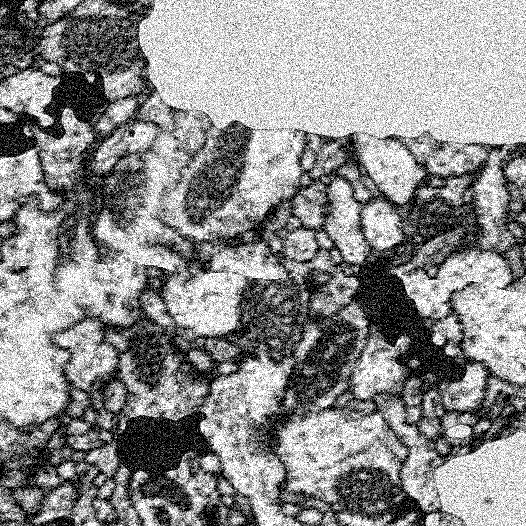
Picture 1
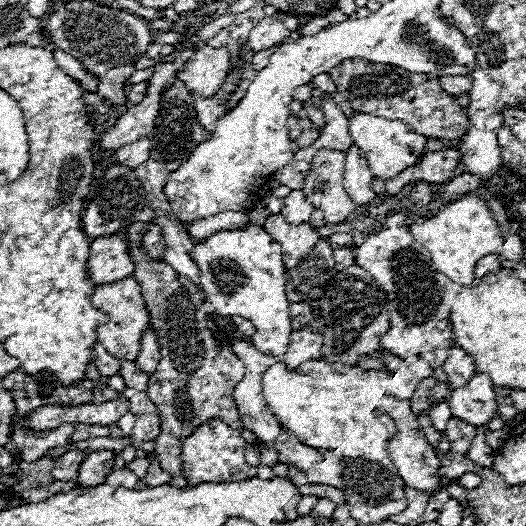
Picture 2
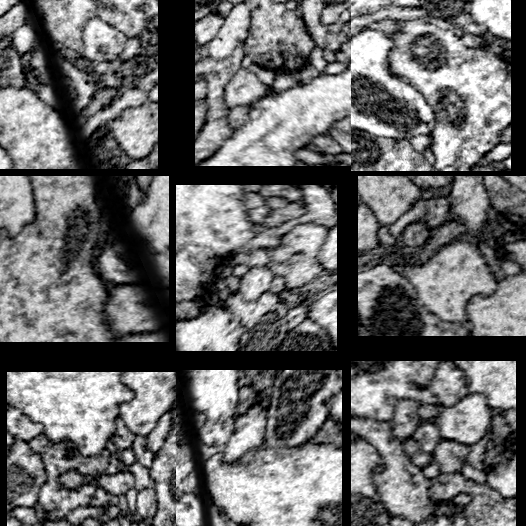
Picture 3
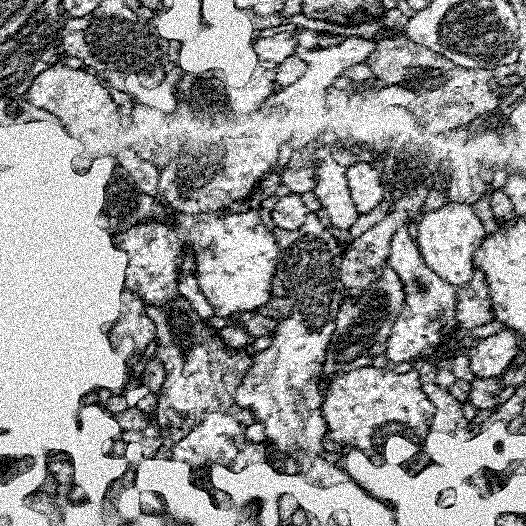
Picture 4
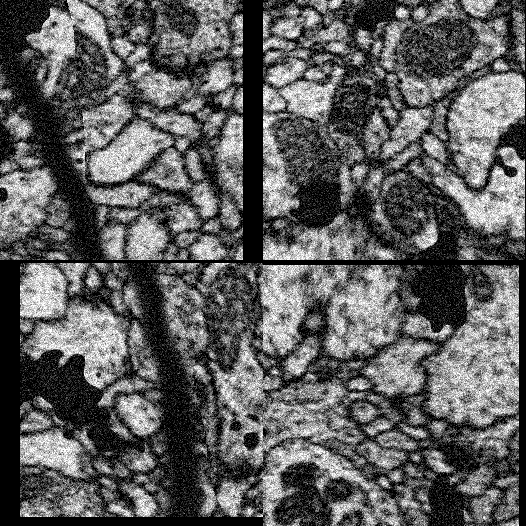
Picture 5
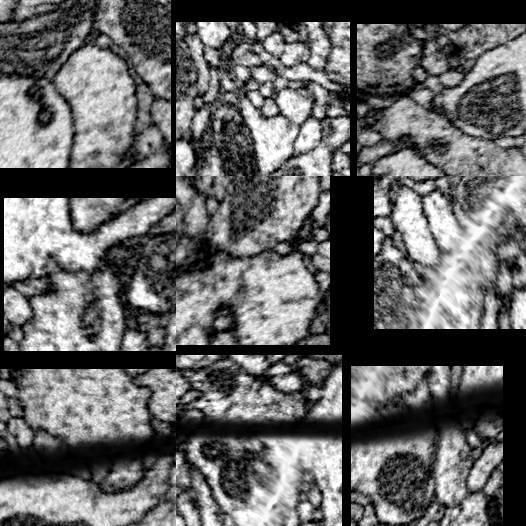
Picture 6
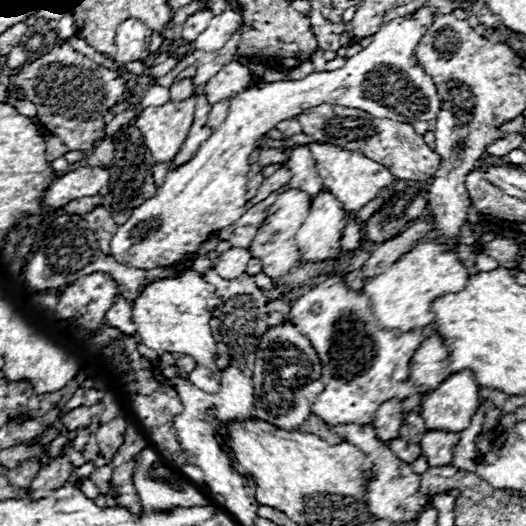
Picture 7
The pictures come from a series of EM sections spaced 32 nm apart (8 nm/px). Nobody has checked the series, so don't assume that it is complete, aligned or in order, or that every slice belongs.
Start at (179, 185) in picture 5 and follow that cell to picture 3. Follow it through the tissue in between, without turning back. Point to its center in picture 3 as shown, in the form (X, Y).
(288, 213)

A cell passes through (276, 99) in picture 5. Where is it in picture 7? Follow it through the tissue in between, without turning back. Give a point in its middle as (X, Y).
(218, 114)

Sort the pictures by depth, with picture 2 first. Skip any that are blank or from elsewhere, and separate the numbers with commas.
2, 3, 7, 1, 4, 6, 5

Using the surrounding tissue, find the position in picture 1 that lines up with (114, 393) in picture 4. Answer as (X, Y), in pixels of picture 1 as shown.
(74, 420)

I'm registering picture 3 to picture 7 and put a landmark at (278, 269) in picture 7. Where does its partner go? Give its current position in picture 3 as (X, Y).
(301, 281)

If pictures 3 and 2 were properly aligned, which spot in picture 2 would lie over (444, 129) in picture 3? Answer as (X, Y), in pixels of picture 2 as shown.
(482, 72)

